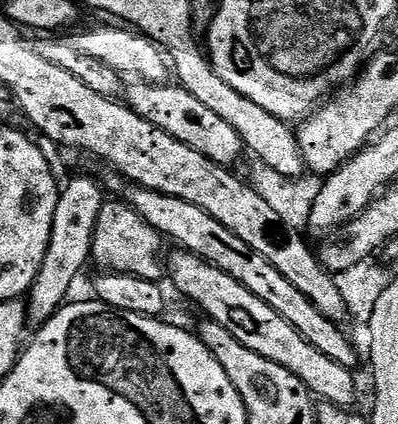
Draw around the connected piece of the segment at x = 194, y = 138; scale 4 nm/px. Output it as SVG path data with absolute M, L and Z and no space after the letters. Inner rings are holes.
M132 82L123 89L122 96L128 107L134 109L142 118L146 118L146 122L158 126L158 130L166 130L166 134L170 134L170 138L178 138L178 142L186 142L186 146L190 146L190 150L198 150L198 154L206 154L206 158L210 158L216 164L232 166L240 155L245 155L244 139L238 134L238 130L234 130L234 126L230 126L230 122L222 122L222 118L218 118L218 114L214 114L214 110L209 110L204 103L198 102L198 98L194 98L194 94L190 94L190 90L181 88L179 83Z

